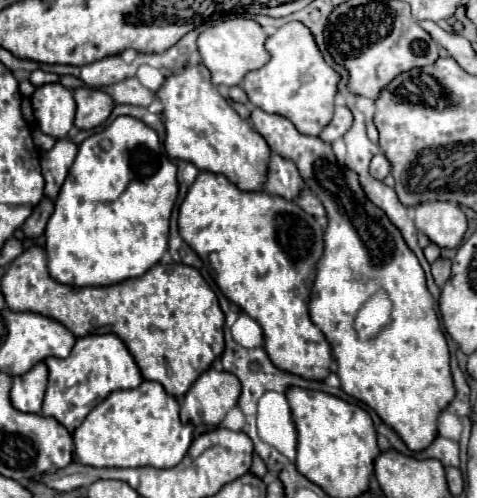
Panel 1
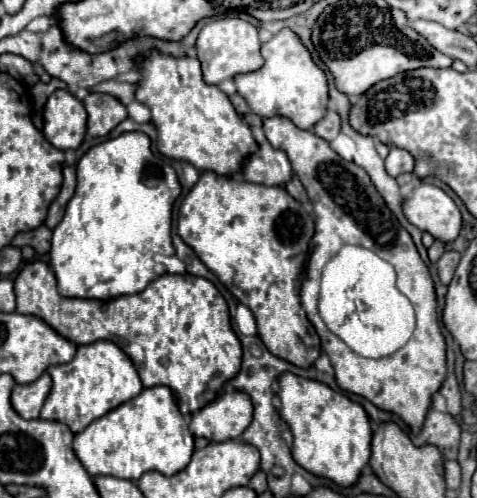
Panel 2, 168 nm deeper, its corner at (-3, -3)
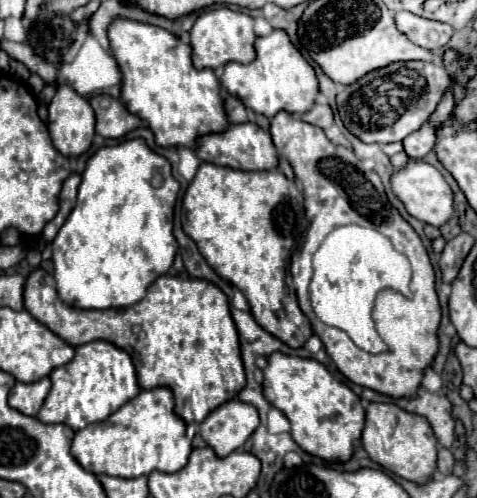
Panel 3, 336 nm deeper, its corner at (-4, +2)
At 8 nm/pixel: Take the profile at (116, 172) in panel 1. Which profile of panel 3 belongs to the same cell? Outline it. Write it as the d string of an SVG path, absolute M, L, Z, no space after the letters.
M143 138L119 142L115 146L99 148L85 166L77 204L59 228L53 240L53 266L59 298L73 308L127 308L139 302L149 284L167 274L175 252L177 240L173 236L173 208L179 192L179 182L171 176L171 164L155 154Z

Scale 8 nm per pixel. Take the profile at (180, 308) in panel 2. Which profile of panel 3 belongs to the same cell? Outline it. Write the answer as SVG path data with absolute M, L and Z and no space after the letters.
M43 268L33 270L25 280L25 310L31 312L41 324L49 326L59 338L71 346L81 346L93 340L107 340L117 348L125 348L135 364L137 380L141 388L167 386L175 394L175 412L189 424L201 422L219 404L231 400L241 386L245 386L245 368L239 350L239 334L231 318L231 308L227 296L213 284L201 278L183 276L159 276L147 290L145 298L127 308L109 310L81 310L61 302L55 290L55 280Z

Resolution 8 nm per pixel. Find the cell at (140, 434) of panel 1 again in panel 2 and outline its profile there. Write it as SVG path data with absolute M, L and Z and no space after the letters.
M168 387L144 389L138 397L122 403L104 417L90 423L74 437L74 453L92 475L110 475L138 481L146 471L174 475L182 471L194 453L195 438Z

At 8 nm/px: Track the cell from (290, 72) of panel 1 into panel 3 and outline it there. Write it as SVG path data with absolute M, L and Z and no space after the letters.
M273 30L269 36L257 38L255 50L257 50L257 58L253 62L249 64L229 62L225 66L221 84L229 90L229 94L237 96L255 114L263 114L267 118L273 118L279 110L291 114L309 112L315 104L315 96L319 94L319 82L313 66L291 44L287 32Z

